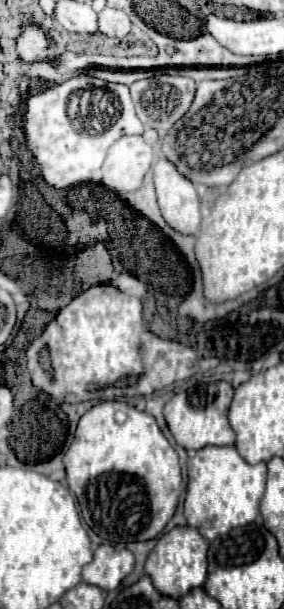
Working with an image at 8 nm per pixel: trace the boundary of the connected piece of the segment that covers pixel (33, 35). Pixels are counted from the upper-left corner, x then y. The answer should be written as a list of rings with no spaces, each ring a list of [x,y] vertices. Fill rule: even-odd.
[[[30,22],[20,26],[20,36],[16,40],[16,52],[22,62],[48,62],[58,64],[58,56],[62,54],[62,48],[58,48],[52,38],[46,34],[44,26]]]

